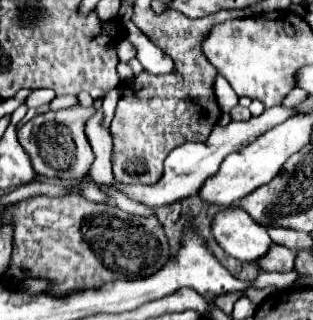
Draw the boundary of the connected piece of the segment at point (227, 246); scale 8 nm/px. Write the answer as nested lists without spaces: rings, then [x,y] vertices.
[[[242,208],[220,212],[214,218],[212,234],[230,256],[242,262],[258,262],[272,244],[266,228],[256,224]]]

